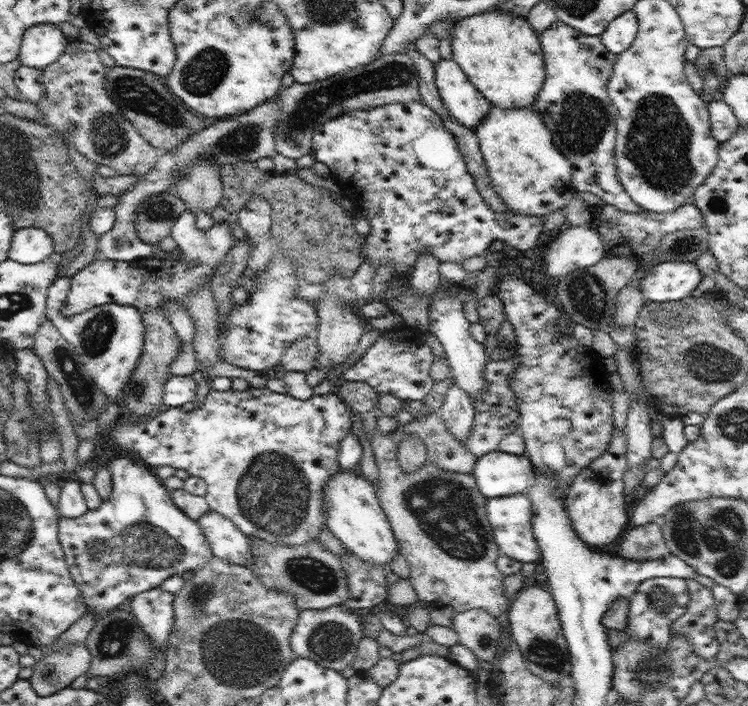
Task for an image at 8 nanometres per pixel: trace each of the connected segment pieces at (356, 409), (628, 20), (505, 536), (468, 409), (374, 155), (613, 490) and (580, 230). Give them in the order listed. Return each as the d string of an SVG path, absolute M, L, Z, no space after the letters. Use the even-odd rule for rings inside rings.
M340 381L338 396L354 413L372 412L377 408L379 394L364 382Z
M628 10L608 24L601 35L601 41L610 52L619 55L630 48L638 30L639 22L636 13L634 10Z
M516 493L503 497L487 498L487 518L492 525L494 542L499 546L500 552L518 562L537 562L542 558L540 546L532 532L532 516L530 500L524 493Z
M455 382L452 383L437 413L454 438L460 442L466 441L474 427L474 404L464 389L458 387Z
M421 100L412 101L407 106L369 107L368 109L358 109L342 113L338 115L338 117L334 117L324 122L322 126L314 129L314 133L312 133L312 150L316 161L323 162L328 166L331 173L330 176L335 180L337 185L336 189L341 192L343 197L347 197L352 201L354 211L360 213L367 220L368 227L366 235L364 236L365 244L363 245L363 250L365 252L365 260L367 260L368 263L373 263L371 266L376 272L385 265L393 269L394 277L409 276L415 263L419 260L419 257L423 255L431 255L440 263L458 262L461 264L464 259L475 256L486 256L494 259L488 254L487 250L494 241L503 241L513 249L525 252L533 250L537 246L538 238L540 238L540 234L543 232L544 217L540 217L540 215L520 214L516 213L516 211L511 211L508 212L507 215L504 215L503 213L497 213L495 210L492 210L486 202L484 202L482 195L478 192L474 184L474 178L472 178L472 175L468 172L466 162L458 146L458 141L444 124L443 118L440 118L437 112L434 112L432 108L426 106Z
M614 427L608 449L574 477L574 481L564 494L564 504L572 521L572 527L580 535L580 539L593 548L599 549L622 536L624 528L630 522L626 512L624 481L622 480L628 468L626 443L625 431L620 427Z
M592 225L570 227L545 247L546 274L564 277L574 270L593 266L605 257L606 246Z

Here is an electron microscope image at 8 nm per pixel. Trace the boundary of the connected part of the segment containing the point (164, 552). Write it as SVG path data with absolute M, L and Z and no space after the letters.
M116 453L110 454L110 463L106 467L113 480L110 498L103 501L97 510L88 510L79 518L61 516L58 521L58 538L70 574L84 596L86 606L96 613L124 607L136 594L160 587L174 574L200 569L214 557L200 524L176 507L168 488L152 473L149 465L138 462L132 454Z

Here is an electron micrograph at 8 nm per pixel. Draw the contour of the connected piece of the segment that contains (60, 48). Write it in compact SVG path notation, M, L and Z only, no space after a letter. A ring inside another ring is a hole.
M50 22L28 28L22 37L18 56L23 69L33 71L51 65L64 52L69 41L59 26Z

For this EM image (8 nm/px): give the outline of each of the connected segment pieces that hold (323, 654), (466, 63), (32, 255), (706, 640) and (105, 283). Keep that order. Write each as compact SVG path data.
M334 605L324 609L301 610L294 632L290 635L290 644L294 657L309 658L324 668L342 672L354 661L362 638L360 613L344 605Z
M496 9L467 16L453 26L451 30L452 60L460 66L468 80L491 102L506 109L516 109L533 105L536 95L544 85L546 66L538 34L532 29L527 17L500 13Z
M25 227L15 231L9 249L9 259L32 265L46 261L54 252L52 238L46 231Z
M686 578L686 584L690 593L688 610L672 622L671 633L684 633L690 639L694 653L713 660L718 654L718 641L714 633L714 624L719 620L716 600L711 589L695 579Z
M188 210L174 223L171 236L178 244L178 248L184 251L184 256L178 260L146 257L126 262L97 258L82 268L78 274L70 278L67 304L63 307L62 313L65 316L79 316L94 306L109 303L132 306L142 313L157 311L164 316L170 302L176 302L183 310L187 310L191 293L196 293L200 286L213 281L219 263L224 261L228 252L240 241L233 238L233 230L228 221L214 223L208 231L199 230L195 226L195 214Z

